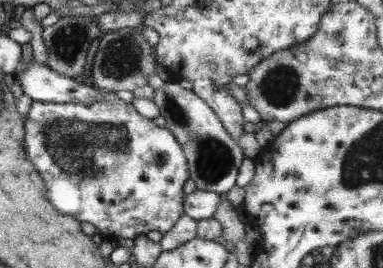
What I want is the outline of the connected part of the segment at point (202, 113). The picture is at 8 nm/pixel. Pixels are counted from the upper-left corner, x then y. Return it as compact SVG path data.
M175 80L155 89L152 102L160 109L166 128L181 144L187 159L189 178L195 182L196 188L215 192L219 196L231 191L236 185L239 166L246 156L238 142L222 126L216 113L195 92L185 90Z

